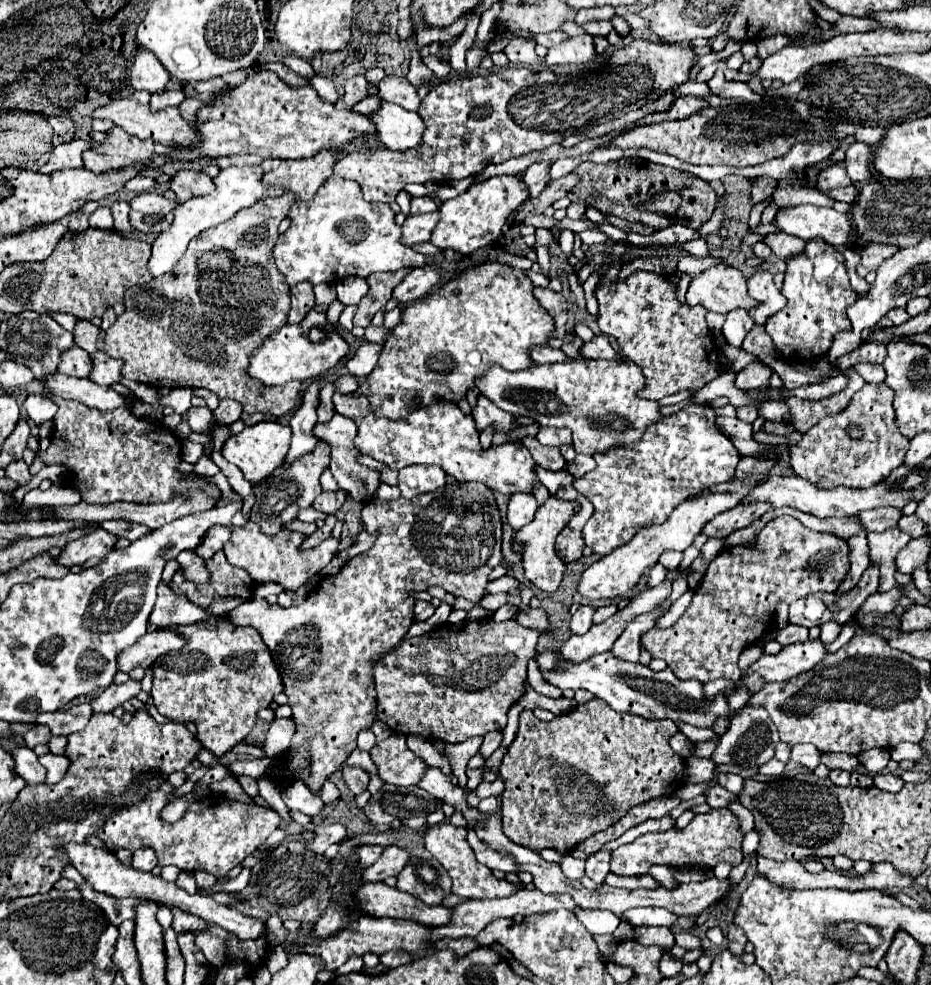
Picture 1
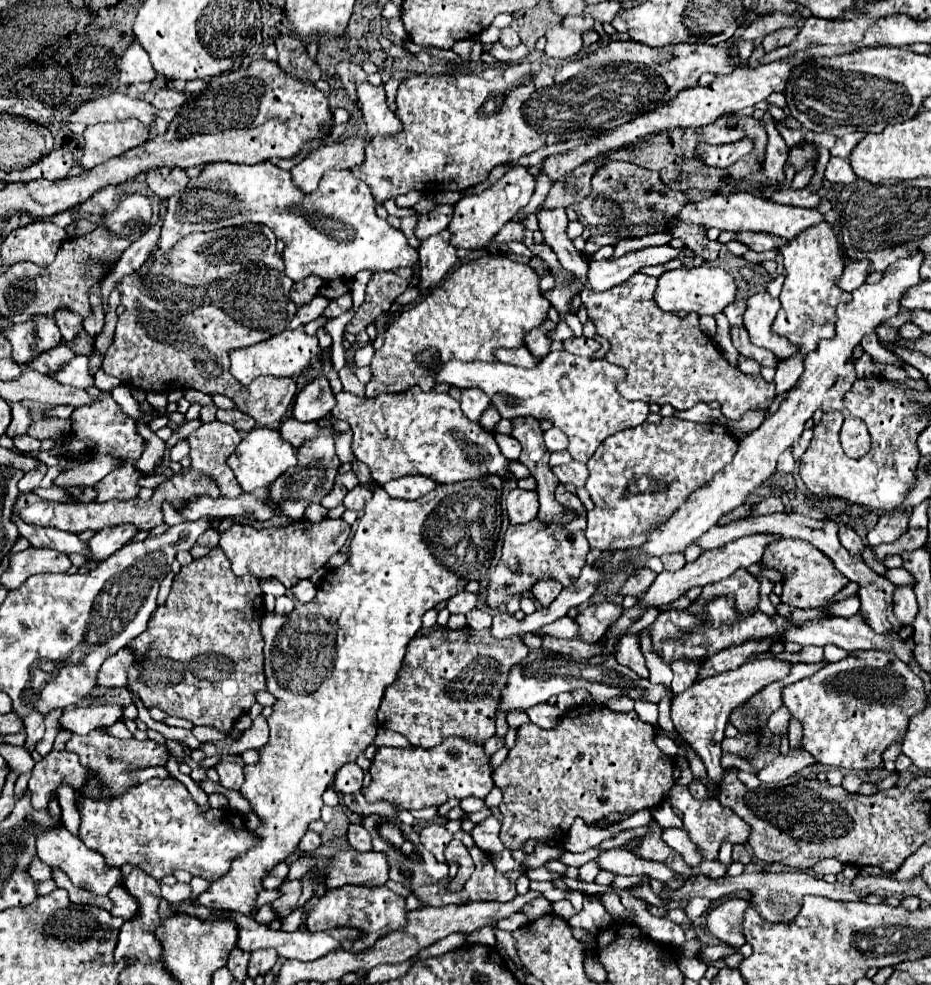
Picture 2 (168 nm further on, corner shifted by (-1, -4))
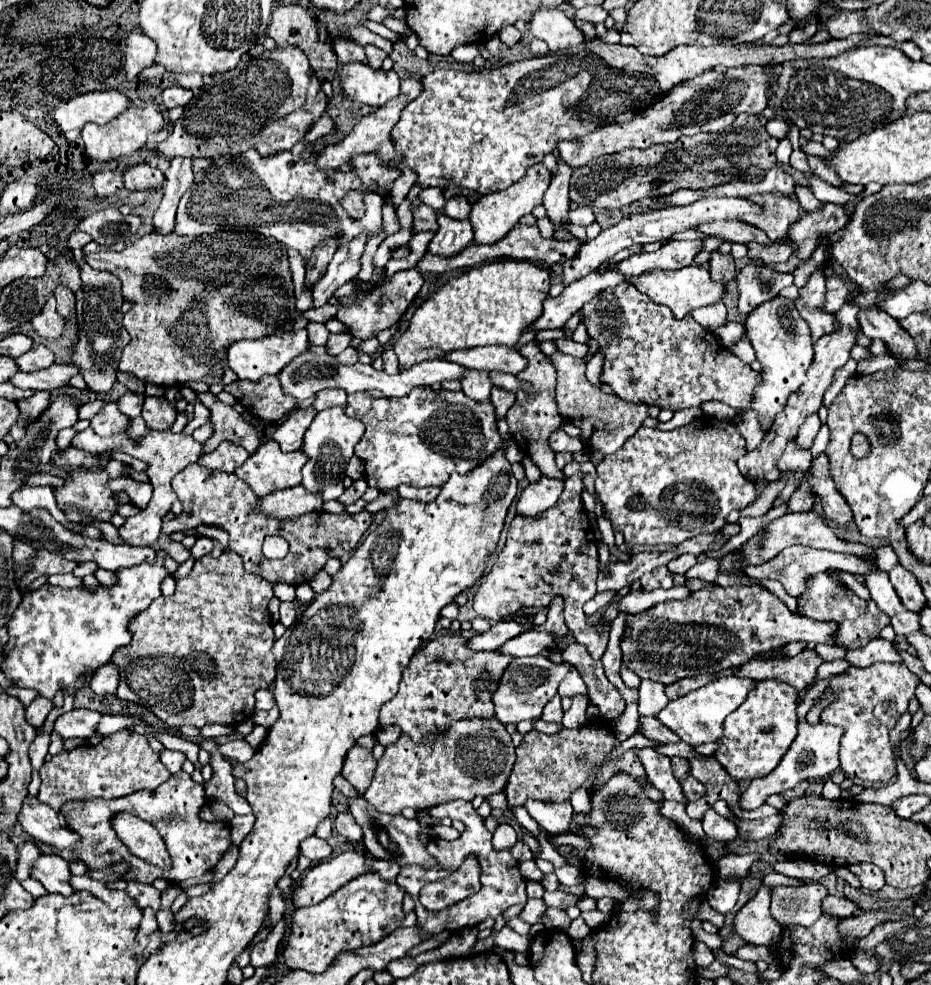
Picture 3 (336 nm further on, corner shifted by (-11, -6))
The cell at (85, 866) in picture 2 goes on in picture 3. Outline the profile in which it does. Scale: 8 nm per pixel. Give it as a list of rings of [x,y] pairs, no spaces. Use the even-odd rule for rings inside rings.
[[[26,798],[22,804],[22,812],[18,816],[22,828],[34,836],[36,840],[58,848],[58,850],[70,850],[76,844],[80,844],[80,836],[72,832],[70,828],[62,826],[56,818],[56,812],[48,808],[48,804],[40,804],[38,798]]]

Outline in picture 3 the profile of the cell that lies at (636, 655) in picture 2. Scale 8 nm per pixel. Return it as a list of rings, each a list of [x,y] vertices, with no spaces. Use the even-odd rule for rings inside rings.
[[[642,680],[638,712],[644,716],[658,716],[666,704],[668,704],[668,696],[664,692],[664,684],[654,680]]]

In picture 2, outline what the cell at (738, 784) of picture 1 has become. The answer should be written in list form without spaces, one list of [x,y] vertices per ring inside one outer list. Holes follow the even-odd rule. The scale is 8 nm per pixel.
[[[770,658],[748,662],[736,670],[700,680],[694,686],[690,686],[690,690],[684,690],[682,694],[674,696],[672,706],[670,706],[670,718],[674,722],[674,728],[680,734],[680,738],[684,738],[684,742],[702,758],[702,762],[706,764],[710,780],[716,782],[718,778],[722,778],[720,742],[724,738],[724,728],[728,724],[730,712],[736,706],[742,706],[754,694],[758,694],[762,690],[762,686],[768,686],[770,682],[784,678],[790,672],[790,666],[792,666],[790,662],[770,660]]]

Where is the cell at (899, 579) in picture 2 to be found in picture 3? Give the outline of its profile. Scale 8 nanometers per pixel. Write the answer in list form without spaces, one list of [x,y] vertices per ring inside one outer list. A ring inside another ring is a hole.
[[[790,546],[784,552],[780,552],[776,558],[760,564],[760,566],[748,566],[744,568],[746,576],[754,578],[754,580],[764,580],[764,578],[776,578],[782,582],[782,586],[786,588],[786,592],[794,598],[800,596],[800,592],[804,592],[804,584],[808,582],[808,576],[814,576],[816,572],[826,572],[826,570],[844,570],[844,572],[852,572],[852,574],[864,574],[868,572],[868,568],[876,568],[874,560],[866,560],[860,556],[852,556],[852,554],[838,554],[838,552],[828,552],[828,550],[818,550],[818,548],[804,548],[804,546]]]

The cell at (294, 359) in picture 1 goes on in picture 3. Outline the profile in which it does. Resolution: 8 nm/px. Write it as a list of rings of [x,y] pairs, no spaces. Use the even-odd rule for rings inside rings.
[[[306,330],[284,332],[278,336],[268,336],[268,338],[260,338],[260,340],[240,340],[228,348],[228,364],[240,380],[256,382],[266,374],[280,374],[286,364],[290,364],[296,356],[300,356],[308,348],[310,348],[310,340],[308,340]]]

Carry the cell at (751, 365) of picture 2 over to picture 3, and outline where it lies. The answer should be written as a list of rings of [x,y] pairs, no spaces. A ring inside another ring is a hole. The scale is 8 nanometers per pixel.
[[[742,338],[736,346],[732,346],[730,348],[740,360],[744,360],[744,364],[752,364],[754,360],[756,360],[756,356],[754,356],[754,348],[752,348],[752,344],[748,342],[748,338]]]

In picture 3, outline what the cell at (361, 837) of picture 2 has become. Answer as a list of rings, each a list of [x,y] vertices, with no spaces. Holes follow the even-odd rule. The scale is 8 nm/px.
[[[340,812],[334,820],[334,826],[338,830],[338,834],[346,836],[352,842],[362,842],[364,840],[364,832],[362,828],[356,824],[356,820],[350,816],[350,812]]]

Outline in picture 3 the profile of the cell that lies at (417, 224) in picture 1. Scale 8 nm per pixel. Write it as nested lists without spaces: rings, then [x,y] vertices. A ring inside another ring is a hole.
[[[454,196],[452,200],[446,202],[442,212],[454,220],[466,220],[470,214],[470,202],[466,196]]]

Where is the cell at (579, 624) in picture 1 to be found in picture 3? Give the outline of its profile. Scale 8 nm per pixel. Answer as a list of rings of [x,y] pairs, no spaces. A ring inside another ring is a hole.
[[[530,630],[524,632],[512,640],[508,640],[500,652],[510,654],[510,656],[536,656],[542,654],[544,650],[552,648],[558,640],[552,640],[552,636],[548,636],[548,632],[544,630]]]

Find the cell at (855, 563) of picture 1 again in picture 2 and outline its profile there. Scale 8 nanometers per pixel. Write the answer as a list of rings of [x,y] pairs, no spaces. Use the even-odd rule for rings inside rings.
[[[840,522],[838,538],[840,538],[842,546],[844,546],[850,554],[858,554],[858,550],[862,550],[862,546],[864,546],[862,540],[860,540],[860,536],[858,536],[850,526],[846,526],[844,522]]]

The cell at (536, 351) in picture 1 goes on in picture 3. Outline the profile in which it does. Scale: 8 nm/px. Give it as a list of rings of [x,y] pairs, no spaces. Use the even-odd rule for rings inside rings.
[[[478,346],[470,350],[456,350],[450,352],[446,360],[464,364],[466,368],[474,370],[502,370],[512,374],[522,372],[528,364],[528,360],[524,360],[516,348],[508,346]]]

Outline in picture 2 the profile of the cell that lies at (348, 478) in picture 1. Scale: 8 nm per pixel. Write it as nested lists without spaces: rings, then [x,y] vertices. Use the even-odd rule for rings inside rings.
[[[286,418],[280,424],[278,432],[284,442],[298,448],[298,446],[302,446],[302,442],[313,438],[314,434],[318,434],[318,424],[316,422],[296,422],[294,418]]]

